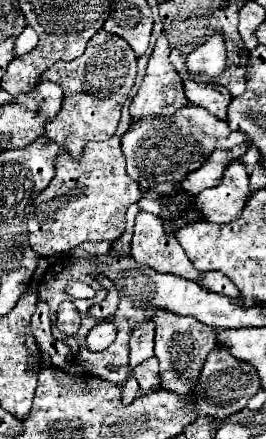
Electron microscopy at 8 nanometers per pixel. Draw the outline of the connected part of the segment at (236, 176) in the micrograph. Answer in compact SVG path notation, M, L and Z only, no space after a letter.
M241 162L229 164L217 188L207 188L195 196L197 206L209 222L233 222L249 198L249 174Z

